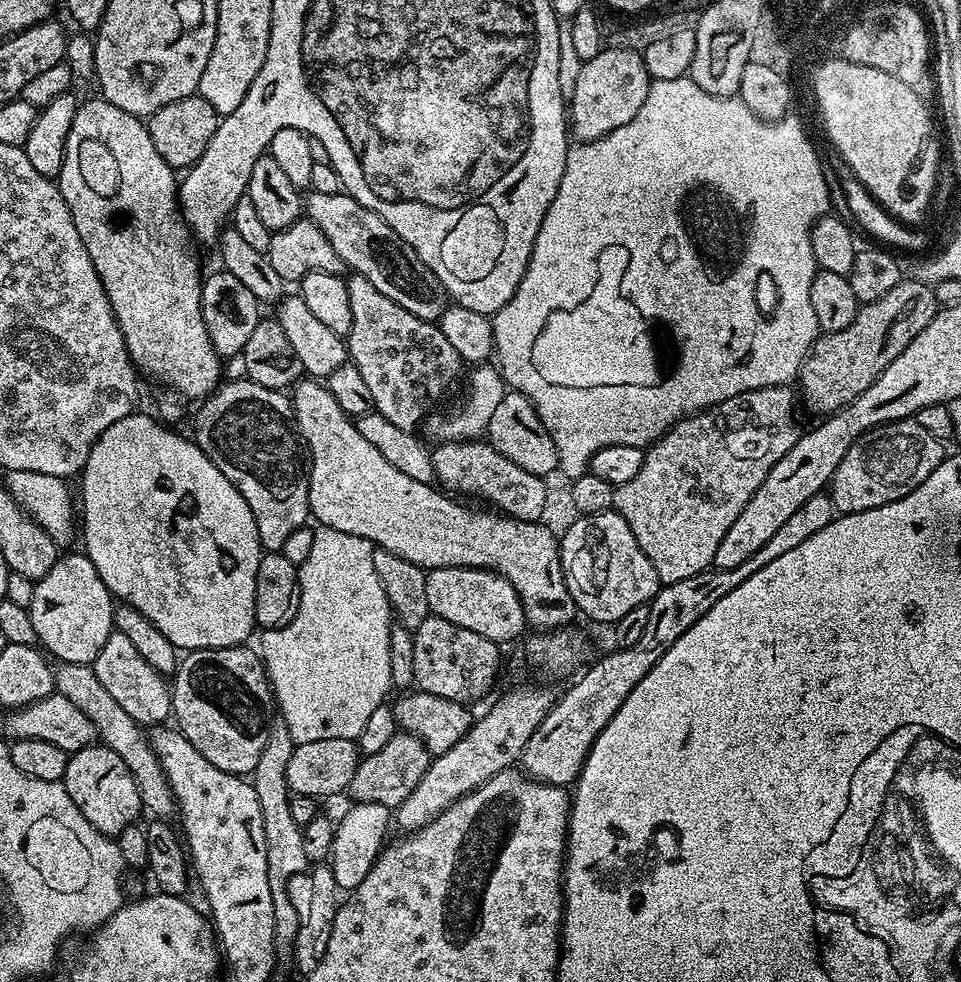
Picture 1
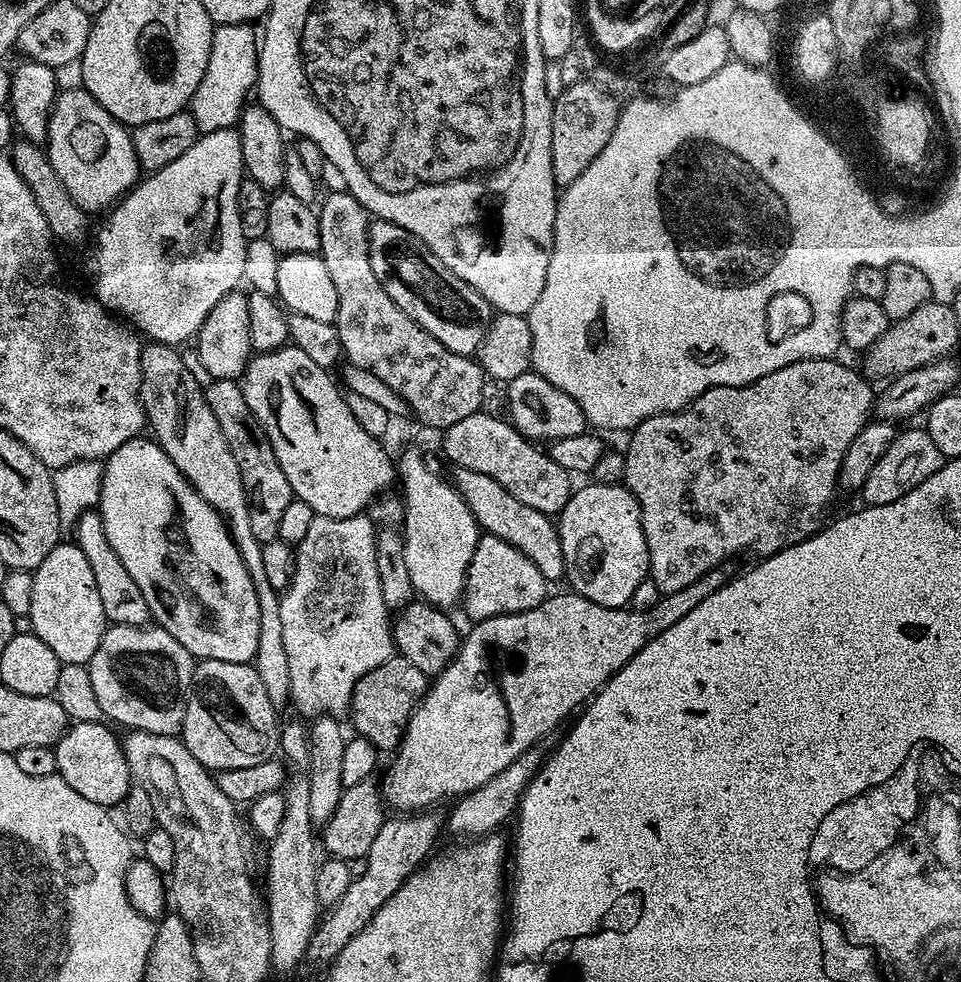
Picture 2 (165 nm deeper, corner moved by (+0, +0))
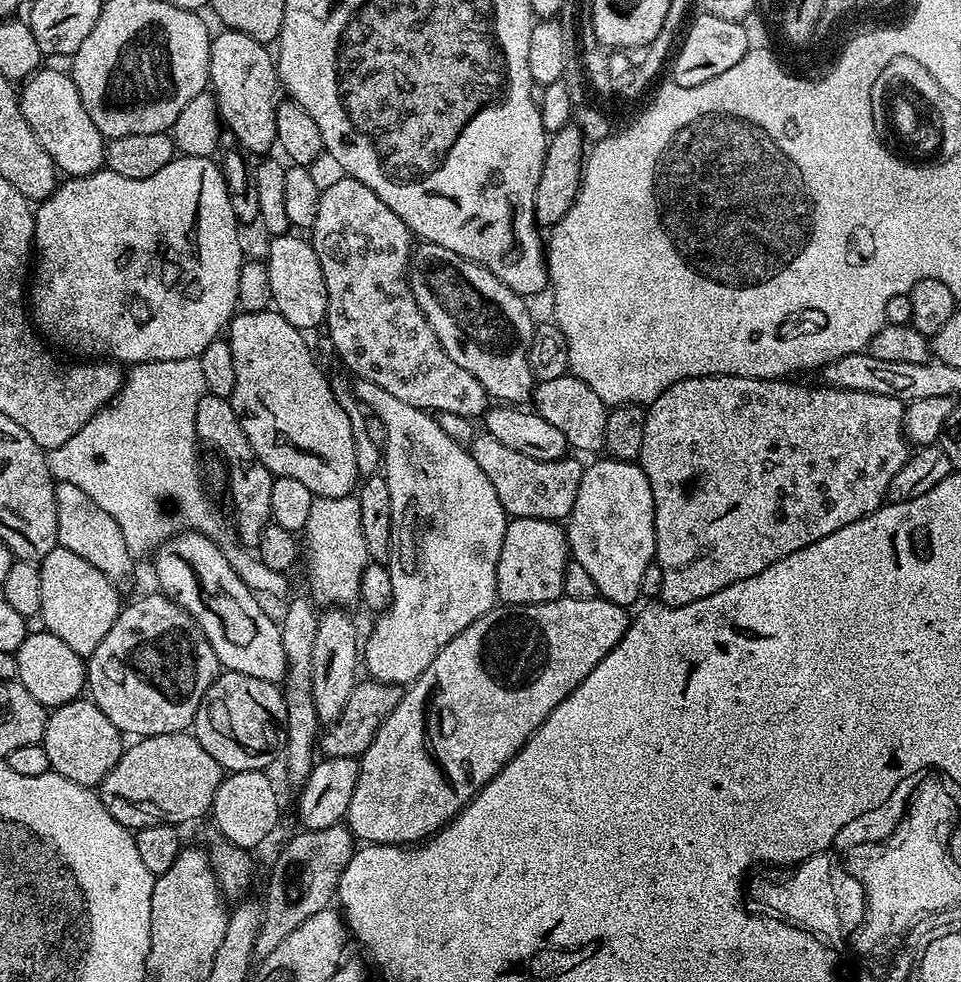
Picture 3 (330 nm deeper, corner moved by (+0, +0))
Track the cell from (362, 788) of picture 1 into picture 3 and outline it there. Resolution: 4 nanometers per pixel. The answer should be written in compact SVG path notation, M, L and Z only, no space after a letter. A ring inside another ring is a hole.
M343 823L321 832L307 830L297 831L297 836L280 852L280 861L273 866L272 872L280 876L291 864L296 864L296 884L300 887L297 900L279 900L276 896L268 896L262 900L260 929L252 947L252 955L257 961L264 960L293 930L298 930L310 914L318 914L318 910L329 907L336 896L336 887L340 885L342 870L350 862L354 851L354 837Z

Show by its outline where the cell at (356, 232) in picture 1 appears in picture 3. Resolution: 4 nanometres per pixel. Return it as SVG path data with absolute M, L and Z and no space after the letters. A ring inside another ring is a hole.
M427 242L417 243L408 257L408 285L434 334L438 334L438 342L442 342L446 354L450 354L462 370L474 374L493 401L520 406L523 400L533 399L534 377L528 361L528 348L534 335L534 319L524 305L527 304L525 297L510 290L510 286L503 284L490 269L472 260L463 260L454 254L454 250L446 250L446 246Z

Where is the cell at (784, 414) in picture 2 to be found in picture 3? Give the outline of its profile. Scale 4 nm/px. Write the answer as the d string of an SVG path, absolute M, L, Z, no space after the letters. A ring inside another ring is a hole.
M741 376L686 378L682 382L674 382L674 386L658 394L658 398L647 405L644 413L646 426L642 430L642 450L638 463L654 494L654 562L662 570L659 599L667 607L686 606L690 602L710 598L710 594L718 594L718 590L726 590L726 586L742 582L742 578L754 578L754 574L762 574L766 566L774 566L774 562L786 558L786 554L794 554L794 550L802 550L818 542L818 538L826 538L826 534L834 534L834 530L842 530L842 526L858 522L858 518L868 516L885 503L890 482L894 482L894 474L902 470L910 455L908 437L904 434L905 401L890 398L886 394L827 386L815 388L812 384L795 384L794 381L792 378L755 380Z

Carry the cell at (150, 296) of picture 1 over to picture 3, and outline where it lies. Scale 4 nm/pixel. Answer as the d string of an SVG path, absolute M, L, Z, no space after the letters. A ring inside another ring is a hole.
M41 67L33 76L23 81L18 93L22 114L30 124L30 130L34 132L38 142L42 144L43 149L65 177L89 176L92 172L101 171L106 143L104 135L100 133L98 126L94 126L94 122L90 122L90 114L86 114L80 101L78 86L67 71L59 72L56 68Z

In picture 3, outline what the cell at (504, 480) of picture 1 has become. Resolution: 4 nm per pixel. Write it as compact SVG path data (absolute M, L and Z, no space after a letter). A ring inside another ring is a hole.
M487 434L477 435L470 445L474 462L490 478L490 486L498 494L498 502L502 502L504 511L509 517L538 518L553 522L567 521L574 510L574 498L578 498L578 486L582 482L585 470L583 463L565 458L554 462L538 462L538 458L529 458L526 454L518 454L518 450L510 450L510 446L502 446L498 438Z

